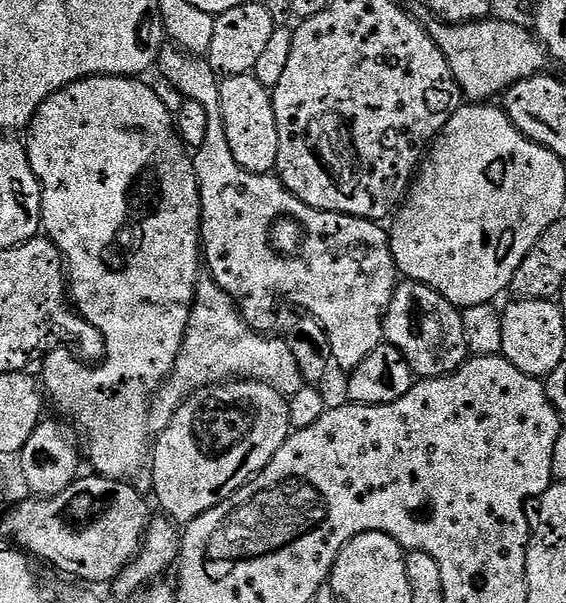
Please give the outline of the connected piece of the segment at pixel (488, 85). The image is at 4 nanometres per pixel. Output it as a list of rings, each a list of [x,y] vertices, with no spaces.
[[[433,19],[427,25],[429,34],[443,51],[462,94],[473,103],[485,103],[490,99],[500,98],[515,83],[546,72],[545,46],[530,30],[528,33],[523,26],[516,25],[513,21],[493,20],[447,25],[444,21]]]

